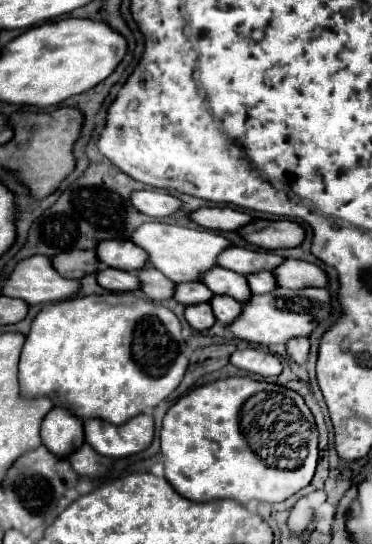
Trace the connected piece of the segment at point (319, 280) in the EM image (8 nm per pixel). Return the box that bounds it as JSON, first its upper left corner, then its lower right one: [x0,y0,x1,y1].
[275,260,329,288]

